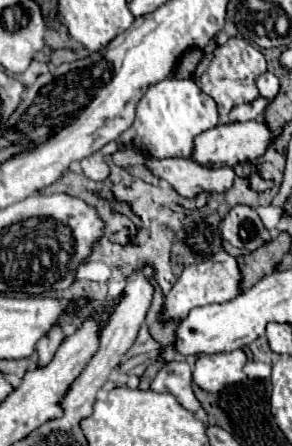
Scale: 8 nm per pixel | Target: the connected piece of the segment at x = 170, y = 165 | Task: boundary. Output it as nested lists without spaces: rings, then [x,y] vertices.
[[[148,158],[146,166],[160,178],[164,178],[172,188],[184,198],[196,198],[202,192],[222,194],[234,184],[234,170],[230,166],[206,168],[190,158]]]

